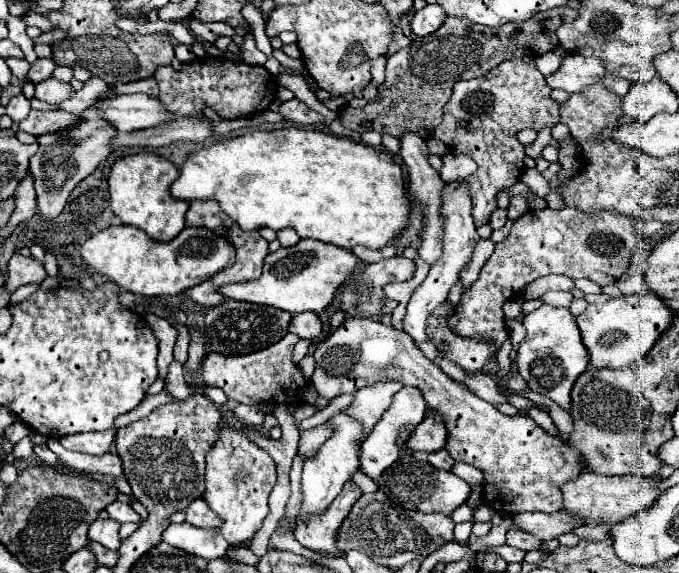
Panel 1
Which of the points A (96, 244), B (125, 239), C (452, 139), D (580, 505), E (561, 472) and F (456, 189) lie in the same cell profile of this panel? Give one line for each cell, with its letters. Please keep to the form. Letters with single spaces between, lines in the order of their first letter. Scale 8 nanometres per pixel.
A B
C
D
E
F

